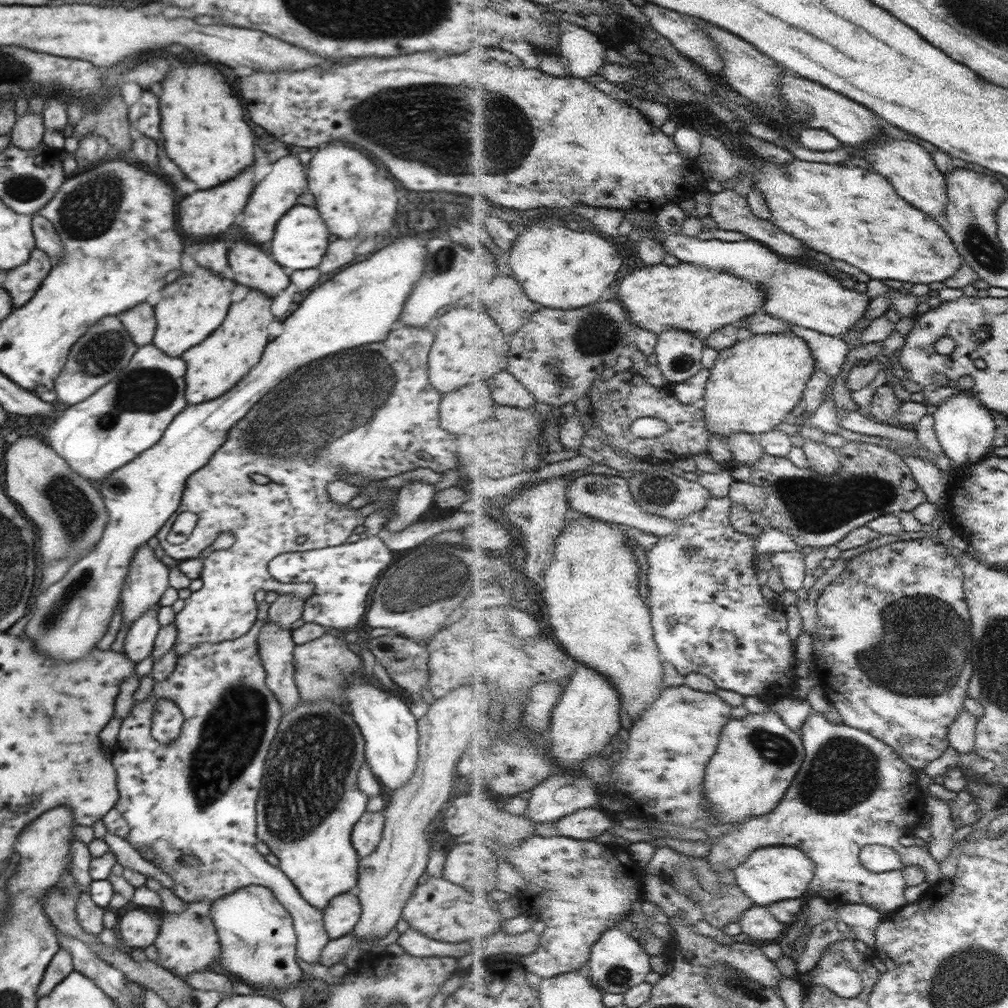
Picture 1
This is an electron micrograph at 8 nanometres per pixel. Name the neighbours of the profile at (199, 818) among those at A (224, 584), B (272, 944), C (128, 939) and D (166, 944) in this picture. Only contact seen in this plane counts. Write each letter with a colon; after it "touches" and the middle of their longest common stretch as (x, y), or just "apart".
A: touches (225, 639)
B: touches (277, 901)
C: apart
D: touches (199, 899)

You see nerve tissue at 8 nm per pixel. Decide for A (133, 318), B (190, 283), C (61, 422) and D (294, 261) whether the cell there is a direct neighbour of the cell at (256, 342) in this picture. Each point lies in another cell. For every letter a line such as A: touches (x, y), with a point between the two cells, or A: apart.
A: apart
B: touches (211, 332)
C: touches (184, 379)
D: apart

